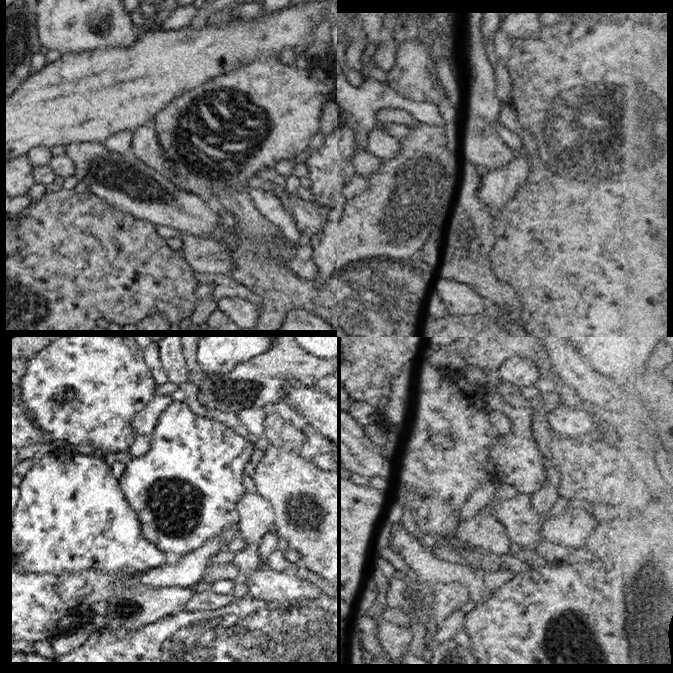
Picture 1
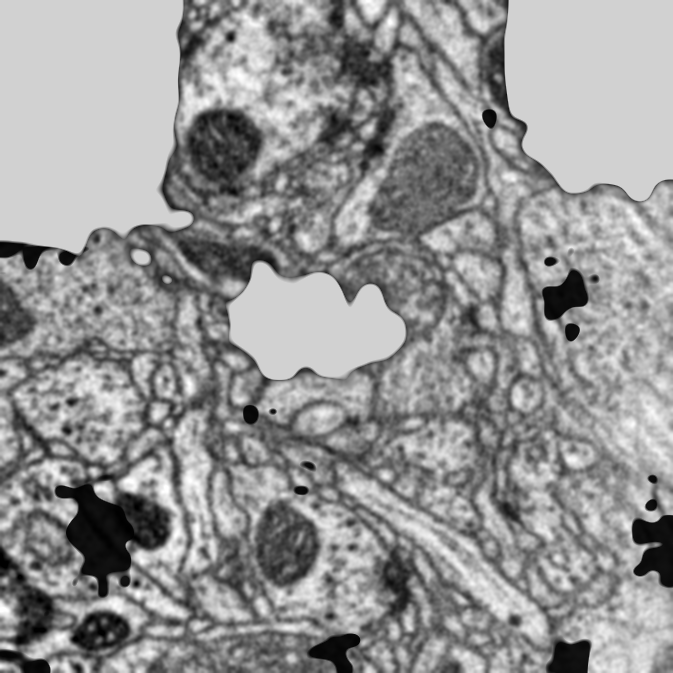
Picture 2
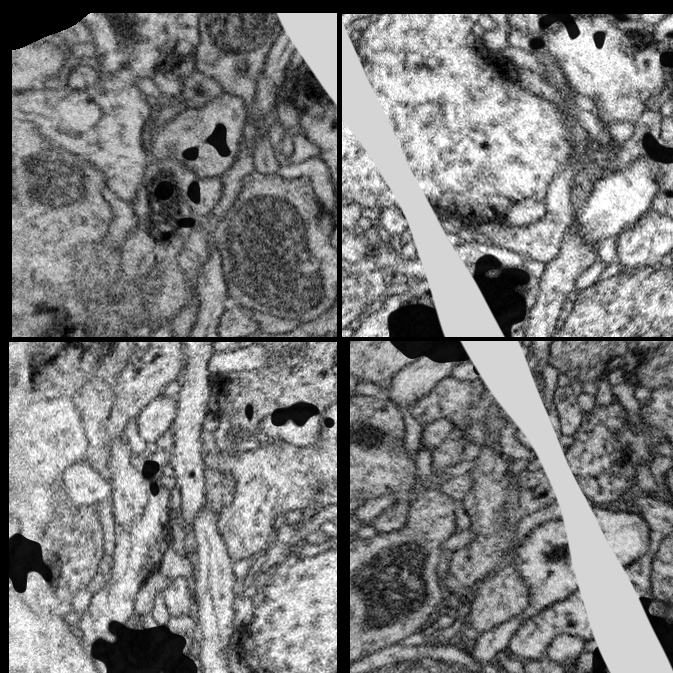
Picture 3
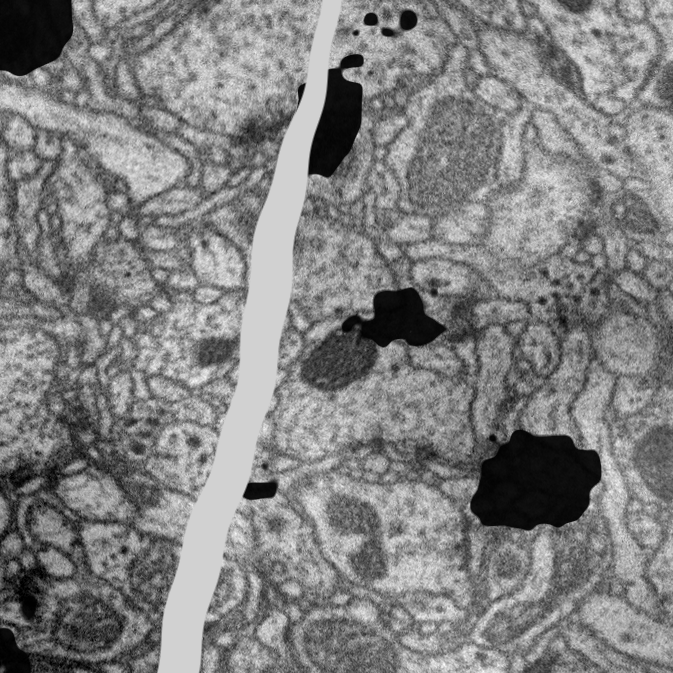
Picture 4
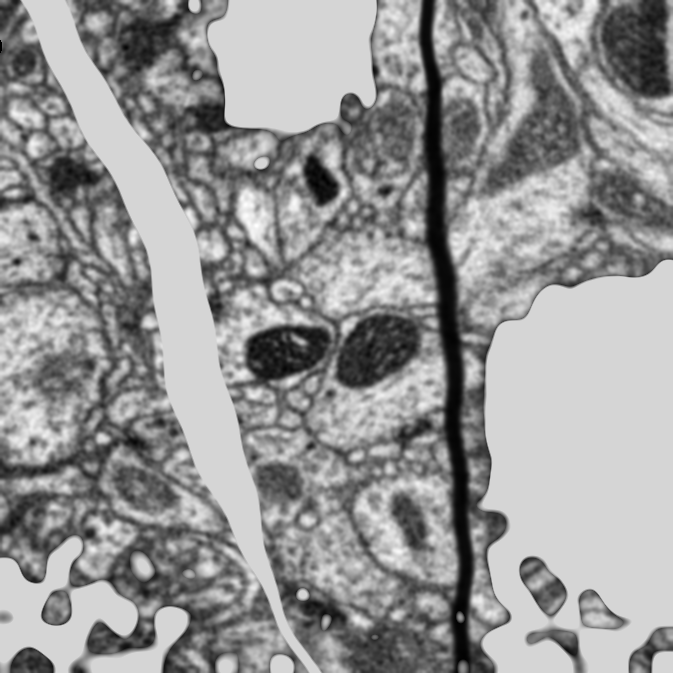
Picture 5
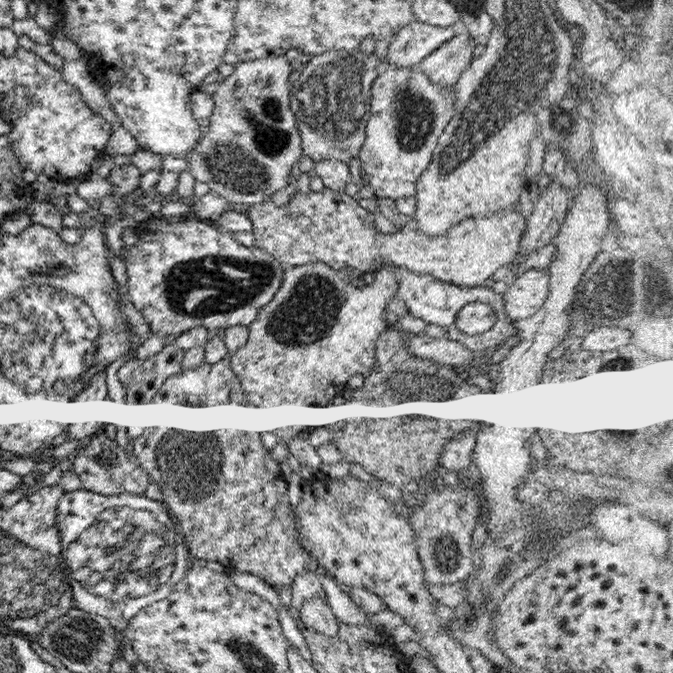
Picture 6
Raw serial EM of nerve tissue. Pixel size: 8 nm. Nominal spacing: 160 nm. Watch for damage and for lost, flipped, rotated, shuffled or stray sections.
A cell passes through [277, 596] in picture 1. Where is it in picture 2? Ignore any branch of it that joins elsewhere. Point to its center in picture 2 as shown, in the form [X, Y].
[222, 602]

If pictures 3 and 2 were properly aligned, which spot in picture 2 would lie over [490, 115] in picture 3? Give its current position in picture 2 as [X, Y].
[214, 77]

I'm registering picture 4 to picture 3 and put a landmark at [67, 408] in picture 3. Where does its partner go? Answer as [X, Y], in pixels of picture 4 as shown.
[638, 335]

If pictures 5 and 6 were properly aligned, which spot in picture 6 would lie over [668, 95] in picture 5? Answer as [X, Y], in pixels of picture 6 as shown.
[649, 25]

